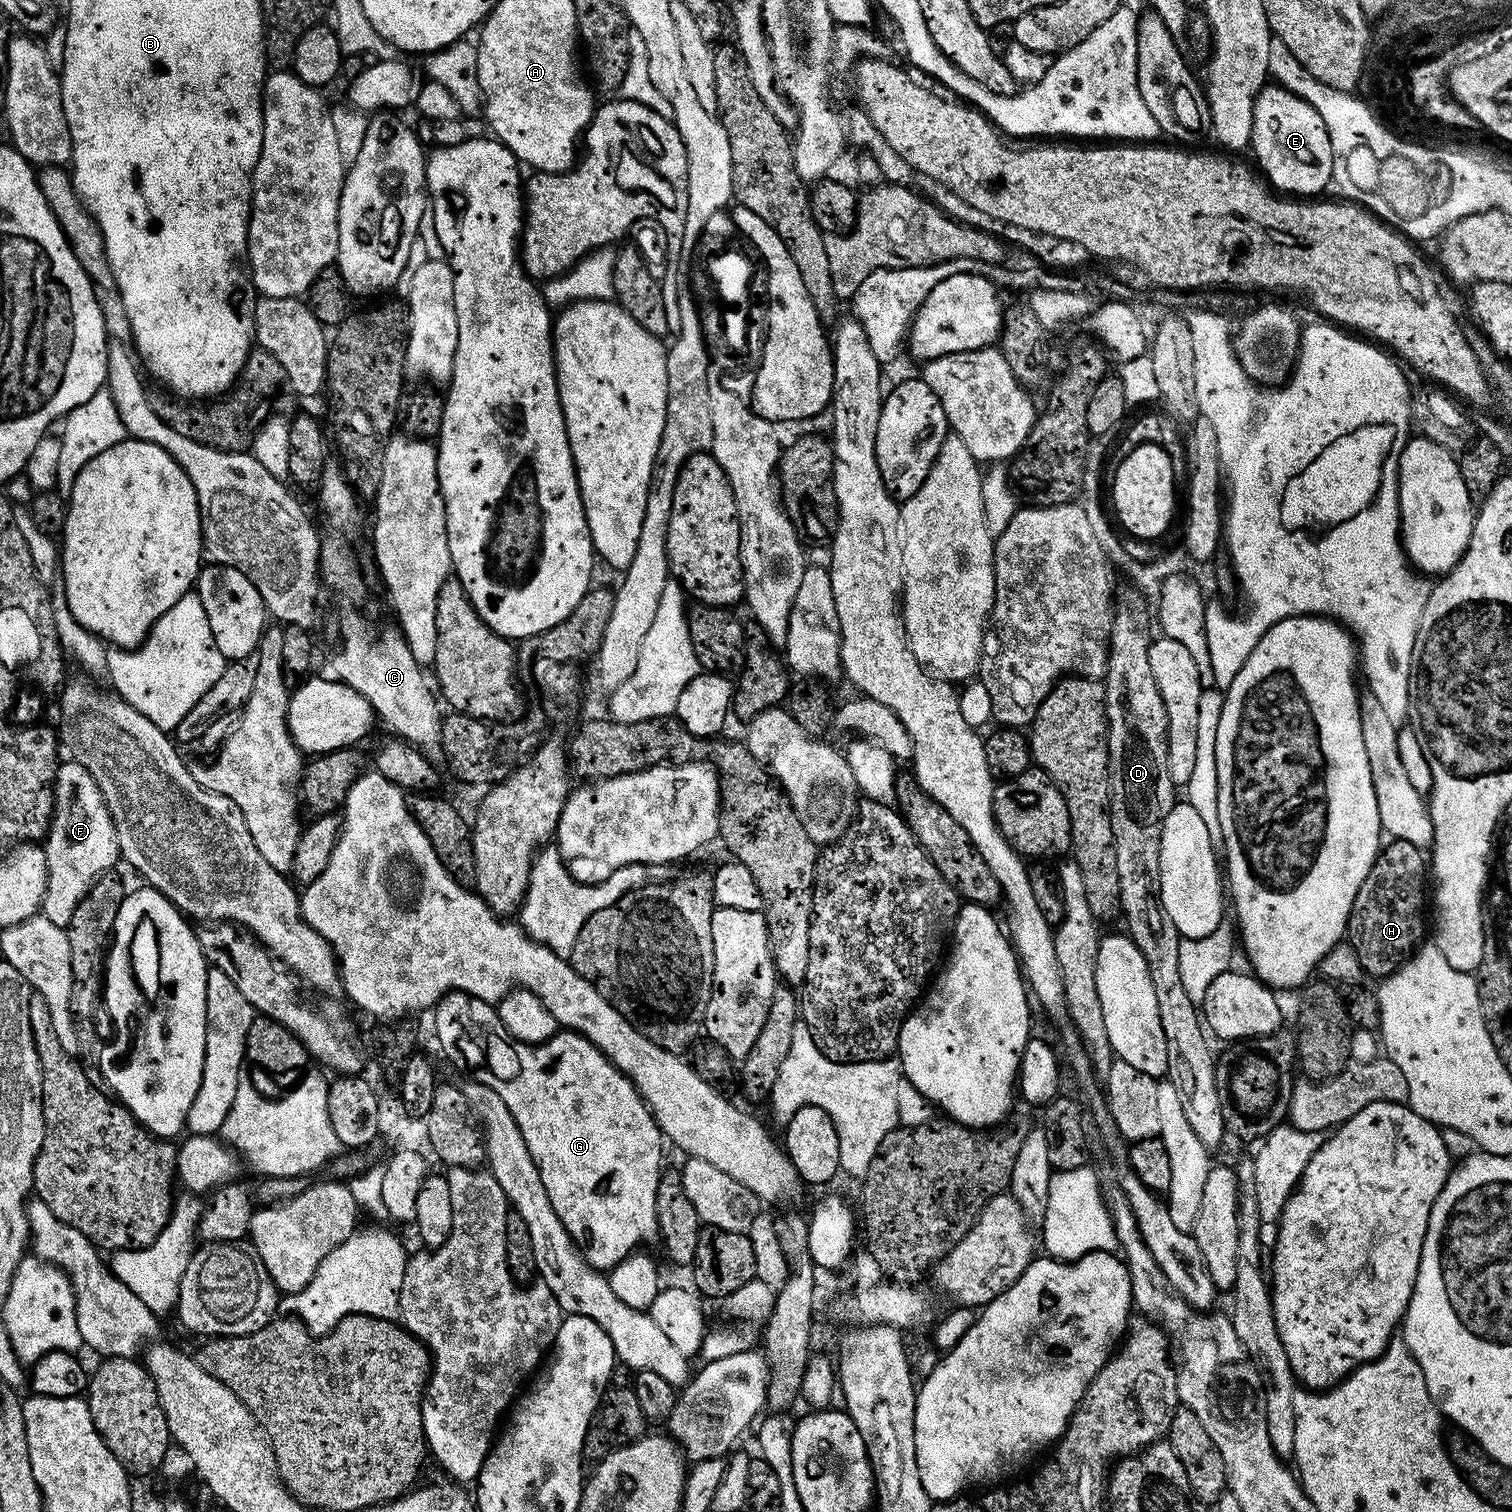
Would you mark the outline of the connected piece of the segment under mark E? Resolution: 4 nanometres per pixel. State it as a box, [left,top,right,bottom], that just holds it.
[1250,86,1334,198]

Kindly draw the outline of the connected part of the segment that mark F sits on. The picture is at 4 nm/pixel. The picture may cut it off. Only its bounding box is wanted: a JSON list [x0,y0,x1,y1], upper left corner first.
[42,763,121,929]

